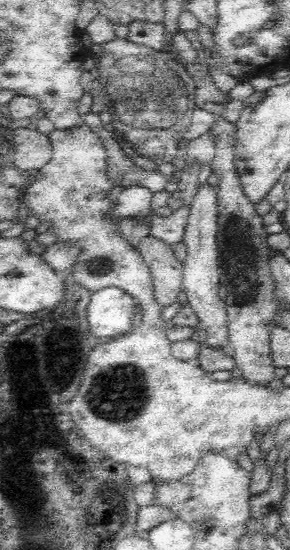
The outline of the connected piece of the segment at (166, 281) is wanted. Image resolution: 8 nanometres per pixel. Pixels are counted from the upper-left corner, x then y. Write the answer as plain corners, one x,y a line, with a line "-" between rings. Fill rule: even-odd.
149,236
139,243
137,249
149,266
155,301
161,308
178,301
183,290
184,264
175,258
171,245

